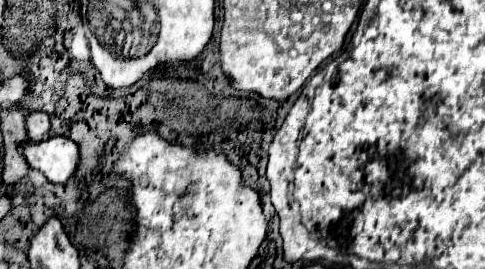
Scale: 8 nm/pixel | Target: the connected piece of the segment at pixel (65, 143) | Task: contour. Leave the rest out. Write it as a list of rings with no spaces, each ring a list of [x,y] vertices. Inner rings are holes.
[[[53,136],[41,142],[27,140],[21,150],[29,168],[43,172],[53,184],[65,184],[75,174],[79,162],[77,144],[65,136]]]

